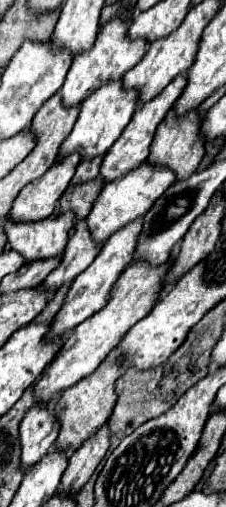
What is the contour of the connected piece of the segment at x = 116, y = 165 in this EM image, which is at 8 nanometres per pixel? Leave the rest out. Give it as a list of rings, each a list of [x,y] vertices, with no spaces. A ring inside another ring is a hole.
[[[186,76],[174,78],[172,84],[166,86],[166,88],[160,92],[160,96],[156,96],[152,102],[142,104],[142,106],[134,112],[132,120],[128,122],[128,126],[124,128],[124,132],[120,134],[120,138],[112,144],[112,148],[106,152],[106,156],[104,156],[104,160],[102,160],[102,166],[100,166],[100,180],[104,180],[104,182],[114,182],[116,178],[122,178],[122,176],[126,176],[130,170],[138,168],[138,166],[148,158],[148,148],[150,148],[152,136],[154,136],[154,132],[156,132],[156,126],[162,122],[162,118],[164,118],[164,116],[168,114],[168,110],[174,106],[174,102],[178,100],[178,96],[180,96],[180,92],[184,90],[184,86],[186,86]]]

